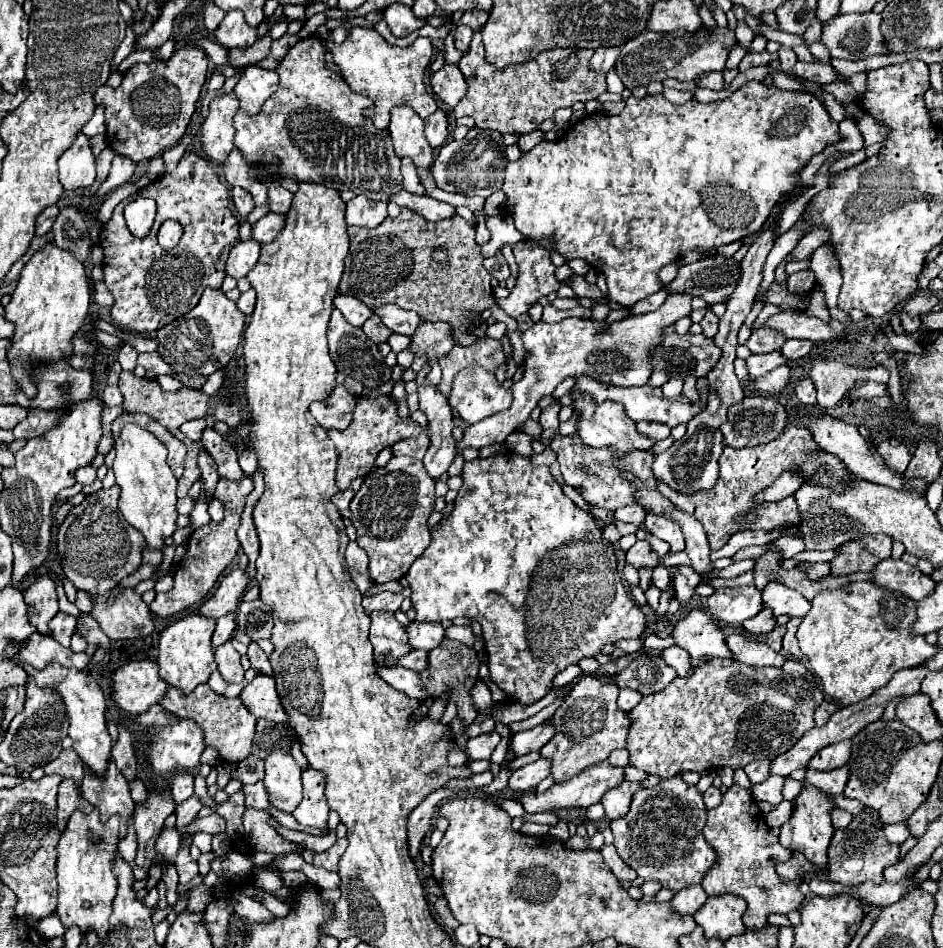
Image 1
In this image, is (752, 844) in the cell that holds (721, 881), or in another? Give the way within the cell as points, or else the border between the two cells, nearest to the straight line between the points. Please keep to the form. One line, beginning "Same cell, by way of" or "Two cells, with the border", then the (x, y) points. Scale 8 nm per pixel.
Same cell, by way of (732, 862)

